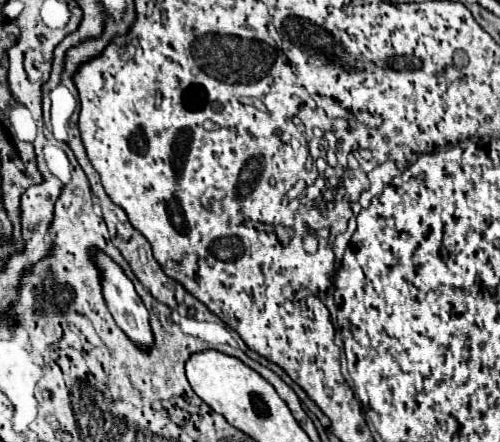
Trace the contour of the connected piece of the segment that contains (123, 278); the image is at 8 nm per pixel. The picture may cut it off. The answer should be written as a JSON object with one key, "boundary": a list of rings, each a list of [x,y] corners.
{"boundary":[[[93,247],[91,249],[91,261],[93,265],[99,269],[99,275],[101,275],[101,291],[103,291],[103,297],[105,297],[105,303],[113,315],[113,319],[117,321],[117,325],[125,331],[125,335],[135,343],[139,345],[141,349],[147,349],[151,347],[151,341],[153,341],[153,335],[151,335],[151,327],[149,327],[149,313],[147,309],[143,307],[131,279],[123,273],[123,269],[101,249]]]}

